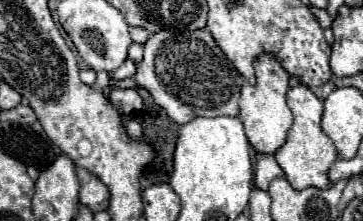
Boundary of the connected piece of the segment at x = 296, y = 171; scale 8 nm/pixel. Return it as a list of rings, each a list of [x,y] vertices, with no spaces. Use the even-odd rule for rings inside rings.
[[[297,84],[287,92],[287,104],[293,110],[293,124],[287,132],[285,144],[275,152],[277,164],[283,168],[285,178],[291,182],[293,188],[303,190],[309,186],[315,188],[329,188],[331,180],[327,176],[331,164],[337,160],[337,150],[331,138],[321,130],[321,116],[323,116],[323,102],[313,94],[313,90],[305,84]]]

